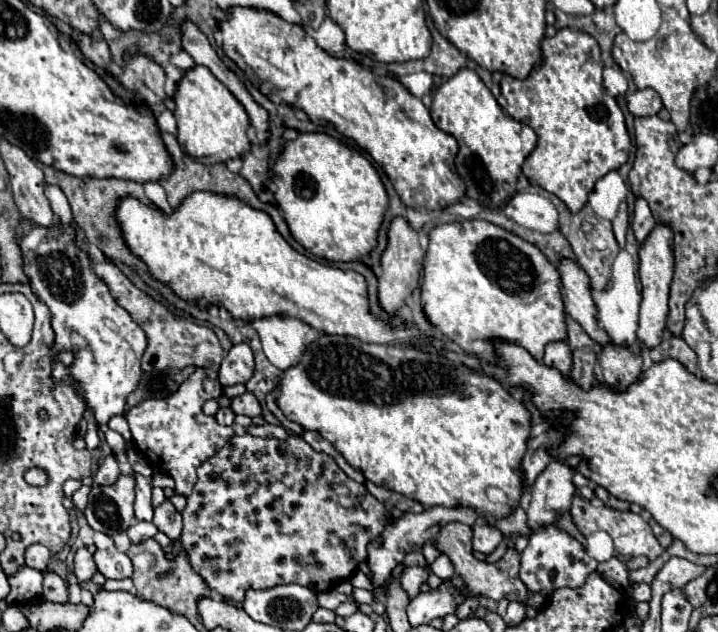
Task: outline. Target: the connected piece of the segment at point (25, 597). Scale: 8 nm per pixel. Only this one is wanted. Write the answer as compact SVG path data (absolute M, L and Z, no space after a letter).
M24 567L20 573L10 577L10 595L6 597L8 605L24 605L40 601L42 597L42 573L30 567Z

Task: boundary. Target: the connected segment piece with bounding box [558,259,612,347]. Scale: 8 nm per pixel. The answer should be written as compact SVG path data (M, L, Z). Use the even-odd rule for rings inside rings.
M560 261L558 265L560 277L562 277L562 297L566 305L566 313L580 323L580 327L590 335L590 339L598 345L610 345L608 333L598 325L596 317L596 303L592 299L590 291L590 279L584 273L582 267L578 267L574 261Z

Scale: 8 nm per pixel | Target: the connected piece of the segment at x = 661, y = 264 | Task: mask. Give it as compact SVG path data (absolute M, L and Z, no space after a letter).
M656 225L648 241L640 247L640 283L642 283L642 303L640 303L640 323L638 323L638 343L652 349L662 343L668 317L668 297L670 283L674 275L674 237L668 225Z

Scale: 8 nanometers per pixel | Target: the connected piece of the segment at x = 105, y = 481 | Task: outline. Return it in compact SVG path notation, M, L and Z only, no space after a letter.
M108 455L102 465L98 467L96 475L94 475L94 481L98 485L112 485L120 475L120 469L118 469L118 463L116 463L116 457L114 455Z

